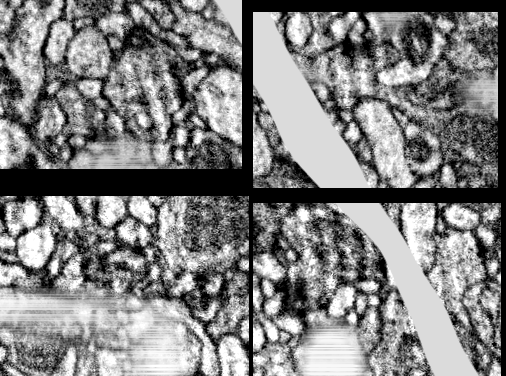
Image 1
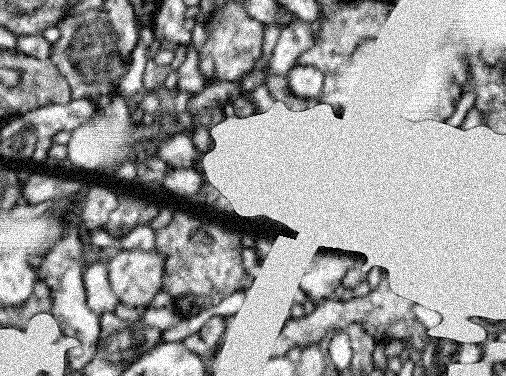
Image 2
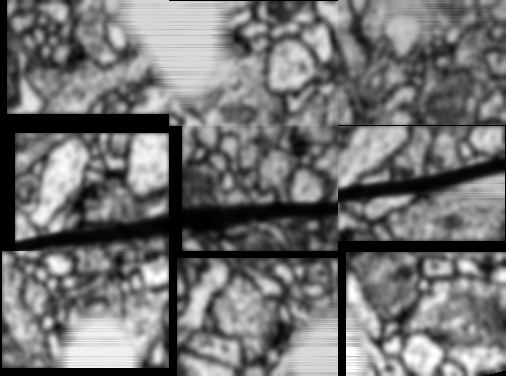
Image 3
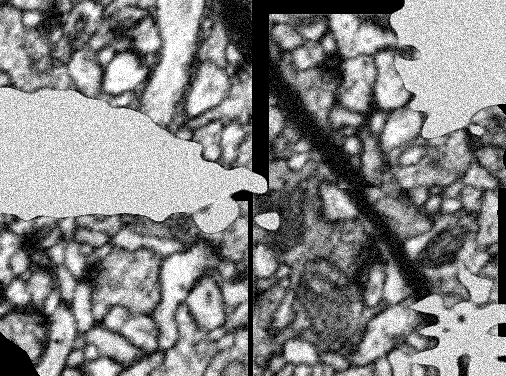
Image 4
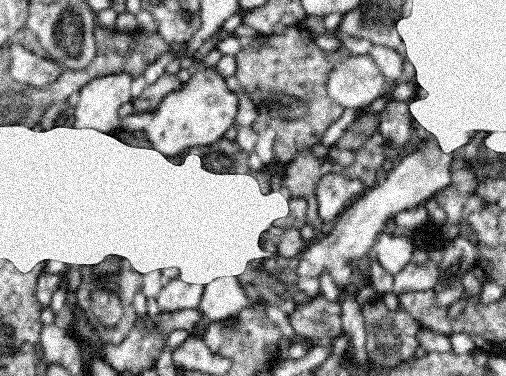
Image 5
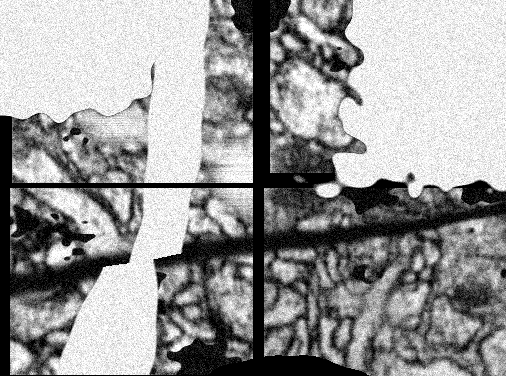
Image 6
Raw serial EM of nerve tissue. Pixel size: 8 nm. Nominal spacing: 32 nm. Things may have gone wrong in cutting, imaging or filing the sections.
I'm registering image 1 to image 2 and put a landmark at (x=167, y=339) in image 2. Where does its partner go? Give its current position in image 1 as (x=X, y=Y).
(x=125, y=3)

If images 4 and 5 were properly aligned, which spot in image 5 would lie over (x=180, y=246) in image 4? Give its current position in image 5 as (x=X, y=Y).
(x=242, y=282)

